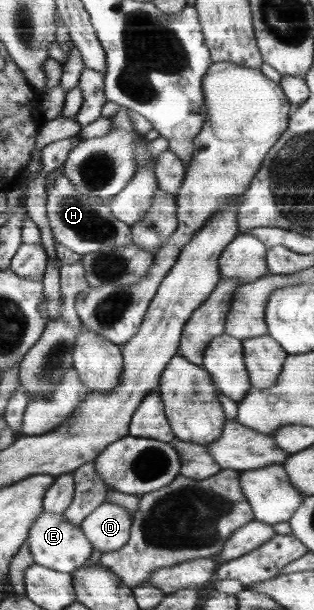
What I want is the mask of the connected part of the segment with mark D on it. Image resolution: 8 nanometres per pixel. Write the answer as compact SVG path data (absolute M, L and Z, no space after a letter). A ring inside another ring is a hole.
M105 502L79 524L88 539L101 553L124 547L131 538L133 518L117 504Z

